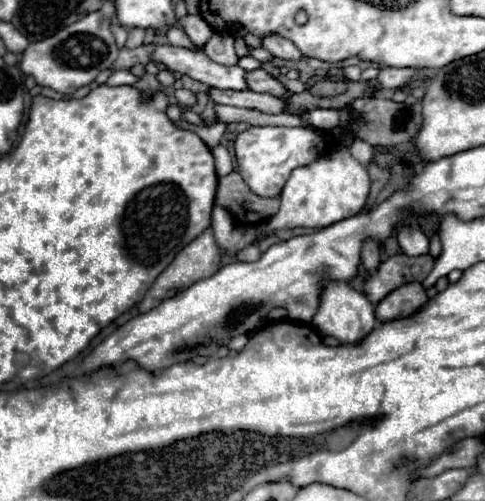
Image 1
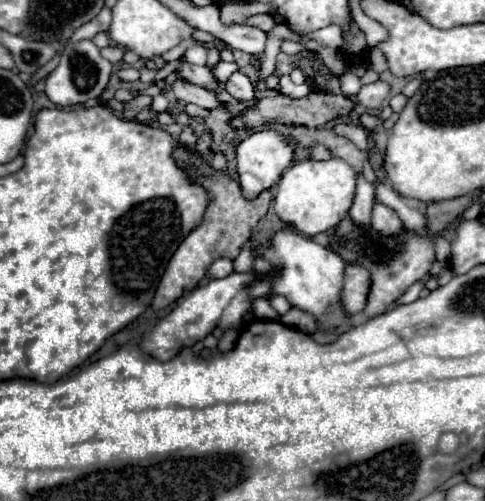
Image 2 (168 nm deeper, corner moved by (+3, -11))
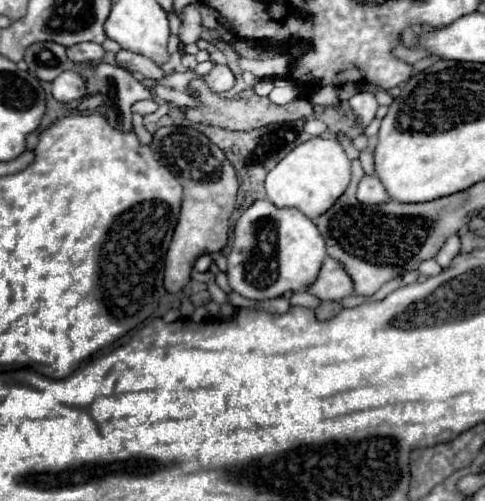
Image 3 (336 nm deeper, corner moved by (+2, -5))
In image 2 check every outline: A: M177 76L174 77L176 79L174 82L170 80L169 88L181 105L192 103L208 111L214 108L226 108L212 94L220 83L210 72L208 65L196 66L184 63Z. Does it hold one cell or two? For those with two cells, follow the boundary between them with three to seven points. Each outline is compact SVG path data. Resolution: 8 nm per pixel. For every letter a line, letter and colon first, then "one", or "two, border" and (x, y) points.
A: two, border (177, 77), (186, 79), (197, 86), (205, 87), (211, 92)

